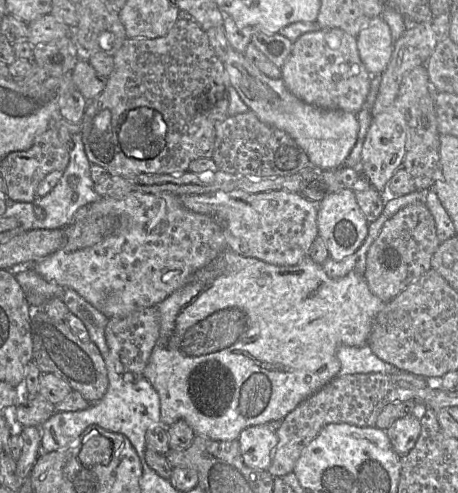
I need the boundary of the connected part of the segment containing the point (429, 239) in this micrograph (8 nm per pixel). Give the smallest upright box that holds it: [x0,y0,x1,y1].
[364,202,439,303]

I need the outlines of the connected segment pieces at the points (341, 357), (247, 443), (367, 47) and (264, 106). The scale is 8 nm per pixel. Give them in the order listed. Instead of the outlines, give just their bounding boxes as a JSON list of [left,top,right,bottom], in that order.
[[336,344,403,377],[237,424,278,470],[357,17,394,75],[223,41,359,170]]

